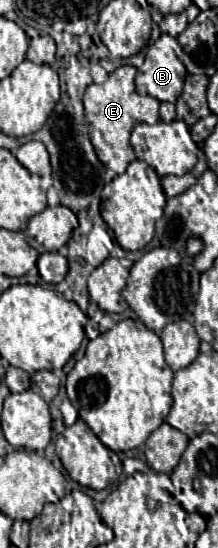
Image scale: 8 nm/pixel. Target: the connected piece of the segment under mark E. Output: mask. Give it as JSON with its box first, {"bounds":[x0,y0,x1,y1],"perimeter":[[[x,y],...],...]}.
{"bounds":[83,65,159,173],"perimeter":[[[131,65],[115,69],[109,79],[101,85],[89,85],[83,97],[85,103],[85,119],[89,123],[89,139],[95,147],[99,161],[111,171],[125,173],[127,165],[135,161],[135,151],[129,143],[131,129],[137,123],[157,123],[159,121],[159,101],[153,97],[141,97],[135,91],[135,73],[137,69]]]}

